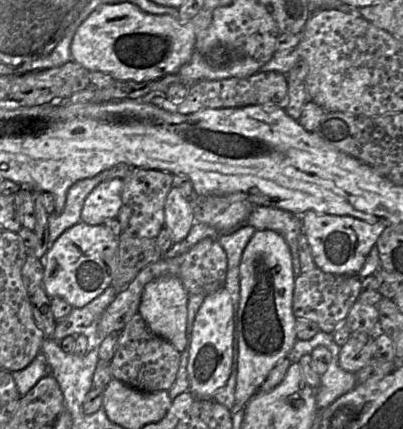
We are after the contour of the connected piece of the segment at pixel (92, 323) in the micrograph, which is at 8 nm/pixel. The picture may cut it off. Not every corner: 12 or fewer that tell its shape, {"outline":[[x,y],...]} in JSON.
{"outline":[[113,286],[56,322],[53,340],[96,337],[96,324],[118,292]]}

